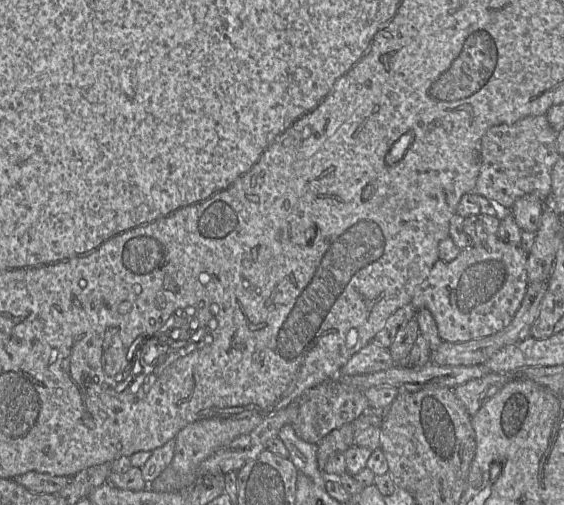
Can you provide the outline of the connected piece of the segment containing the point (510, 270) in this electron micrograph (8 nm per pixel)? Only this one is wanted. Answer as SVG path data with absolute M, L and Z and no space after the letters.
M490 235L482 246L469 245L451 262L439 259L427 278L416 287L410 302L415 308L415 316L421 308L430 310L439 337L445 342L463 343L490 336L506 327L521 305L528 287L527 260L528 255L520 246L505 243L497 235Z

